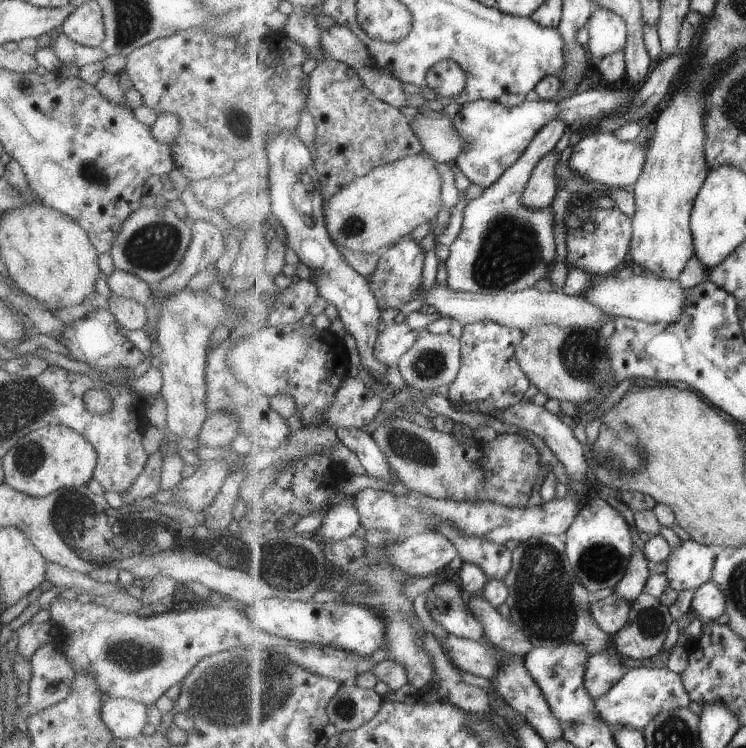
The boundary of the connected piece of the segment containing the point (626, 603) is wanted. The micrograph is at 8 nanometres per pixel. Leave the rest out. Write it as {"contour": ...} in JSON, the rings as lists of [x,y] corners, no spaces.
{"contour":[[[614,592],[605,599],[594,601],[592,614],[598,620],[598,624],[611,636],[618,634],[628,624],[632,608],[630,600]]]}

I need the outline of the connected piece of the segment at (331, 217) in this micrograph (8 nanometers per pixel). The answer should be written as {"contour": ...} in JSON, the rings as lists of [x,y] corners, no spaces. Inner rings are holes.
{"contour":[[[422,151],[418,156],[406,156],[398,162],[376,168],[370,174],[348,184],[330,202],[325,202],[328,228],[335,243],[342,248],[366,254],[381,254],[386,250],[386,246],[393,247],[408,238],[425,220],[434,220],[446,206],[443,194],[444,176],[438,170],[438,161],[431,154],[426,158],[426,152]]]}

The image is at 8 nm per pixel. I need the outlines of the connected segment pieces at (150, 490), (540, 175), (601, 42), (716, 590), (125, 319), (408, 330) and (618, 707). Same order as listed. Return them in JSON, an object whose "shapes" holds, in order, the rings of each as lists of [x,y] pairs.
{"shapes":[[[[158,448],[149,454],[146,466],[142,474],[136,478],[128,493],[122,492],[120,496],[124,503],[132,503],[137,499],[153,498],[160,490],[160,474],[163,470],[163,454]]],[[[552,150],[538,163],[532,180],[524,192],[524,204],[528,204],[528,208],[532,208],[532,210],[548,208],[556,200],[560,184],[558,182],[558,166],[560,166],[563,155]]],[[[596,7],[595,13],[587,23],[590,25],[591,39],[588,44],[594,65],[603,58],[620,52],[627,47],[629,34],[626,18],[608,8]]],[[[713,580],[699,588],[692,602],[693,613],[700,614],[707,621],[718,620],[728,610],[728,598],[722,588]]],[[[112,294],[108,300],[109,310],[122,328],[144,331],[144,326],[148,324],[147,308],[144,304],[138,304],[136,300],[116,296],[116,294]]],[[[406,321],[390,322],[378,337],[376,356],[382,364],[395,367],[404,354],[414,347],[421,337],[422,334],[412,329]]],[[[668,667],[632,669],[606,696],[598,698],[596,704],[598,716],[608,724],[616,726],[632,726],[645,728],[662,712],[675,708],[688,708],[692,704],[691,692],[680,673],[673,672]]]]}

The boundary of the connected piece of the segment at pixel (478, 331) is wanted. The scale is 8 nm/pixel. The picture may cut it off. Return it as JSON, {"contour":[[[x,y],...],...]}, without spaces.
{"contour":[[[484,321],[467,324],[463,328],[462,368],[458,378],[445,392],[451,404],[462,412],[484,412],[491,414],[508,410],[524,401],[526,392],[532,388],[532,380],[518,360],[517,352],[526,332],[510,328],[499,322]]]}

